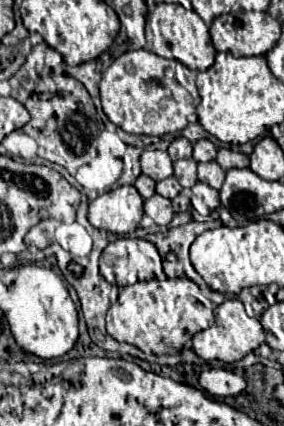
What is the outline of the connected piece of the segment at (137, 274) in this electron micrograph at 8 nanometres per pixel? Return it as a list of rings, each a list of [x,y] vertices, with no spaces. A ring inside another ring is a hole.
[[[127,237],[109,243],[103,250],[99,260],[99,271],[110,284],[116,285],[119,291],[121,287],[131,287],[135,283],[147,283],[151,279],[159,279],[159,283],[163,283],[163,279],[169,279],[163,271],[162,257],[153,244],[144,239]]]

